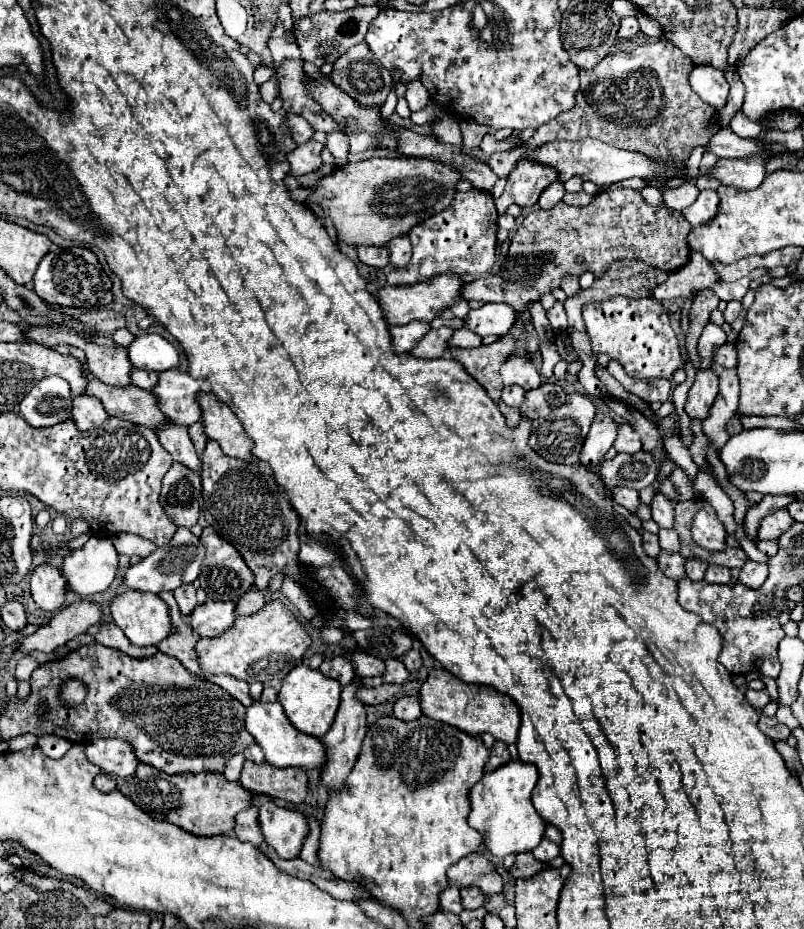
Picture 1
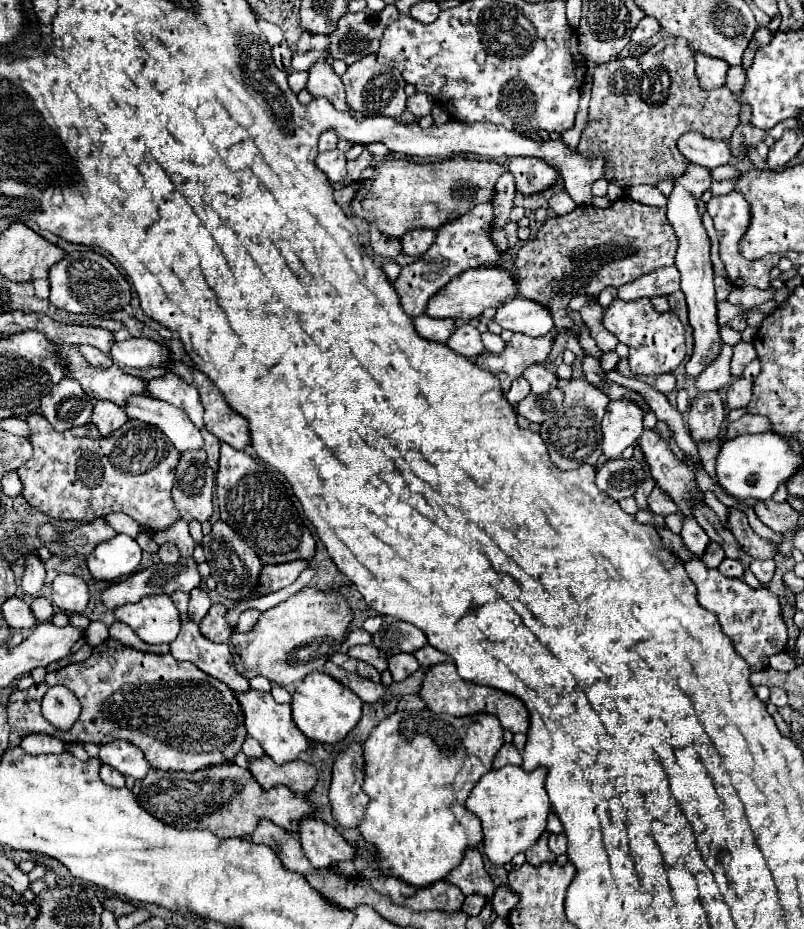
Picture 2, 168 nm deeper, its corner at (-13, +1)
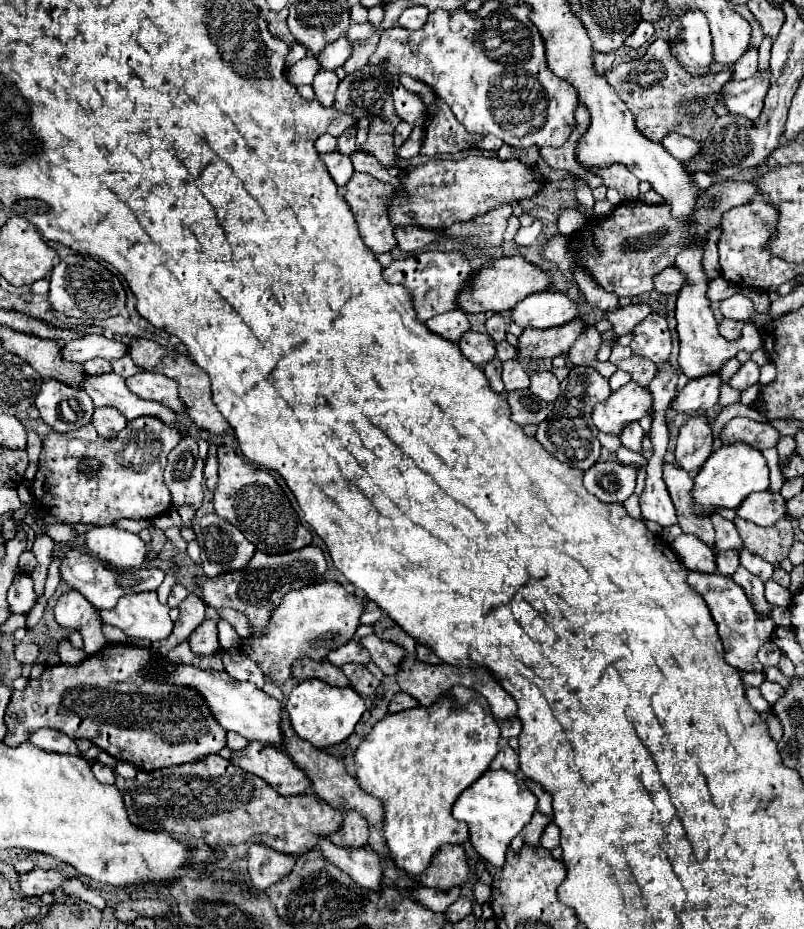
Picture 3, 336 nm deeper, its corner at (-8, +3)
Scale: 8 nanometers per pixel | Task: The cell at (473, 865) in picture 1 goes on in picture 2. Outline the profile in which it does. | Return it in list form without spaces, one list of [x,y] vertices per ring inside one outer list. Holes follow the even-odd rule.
[[[470,848],[458,868],[454,868],[446,882],[458,886],[462,894],[482,894],[486,898],[492,898],[496,892],[496,884],[490,878],[490,874],[484,870],[484,858],[476,848]]]

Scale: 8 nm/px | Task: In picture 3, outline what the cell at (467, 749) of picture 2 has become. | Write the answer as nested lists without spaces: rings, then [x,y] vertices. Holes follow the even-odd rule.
[[[453,686],[427,708],[417,706],[405,712],[387,714],[373,726],[369,736],[359,744],[359,750],[355,752],[357,782],[367,794],[373,794],[385,804],[383,830],[397,868],[409,874],[421,874],[441,844],[459,844],[469,838],[469,828],[451,816],[451,808],[459,794],[489,768],[491,760],[499,752],[497,742],[499,726],[487,700],[465,686]]]

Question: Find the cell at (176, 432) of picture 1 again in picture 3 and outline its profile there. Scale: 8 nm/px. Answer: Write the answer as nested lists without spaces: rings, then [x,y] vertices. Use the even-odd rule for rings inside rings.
[[[83,372],[83,376],[85,378],[83,378],[83,384],[79,384],[79,388],[85,390],[91,396],[95,406],[113,406],[127,420],[133,420],[133,418],[139,418],[139,416],[157,416],[159,420],[177,426],[183,436],[187,434],[183,430],[183,426],[179,424],[179,418],[173,410],[161,406],[159,402],[143,400],[143,398],[131,394],[125,386],[125,380],[119,378],[117,374],[109,372],[109,374],[91,376],[91,374]]]

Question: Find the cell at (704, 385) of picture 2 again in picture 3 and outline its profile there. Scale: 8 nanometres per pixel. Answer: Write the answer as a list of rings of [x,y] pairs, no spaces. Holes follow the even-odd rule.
[[[709,374],[697,380],[689,380],[689,384],[681,392],[677,392],[675,400],[671,402],[671,408],[685,414],[707,412],[717,404],[719,388],[721,388],[719,374]]]

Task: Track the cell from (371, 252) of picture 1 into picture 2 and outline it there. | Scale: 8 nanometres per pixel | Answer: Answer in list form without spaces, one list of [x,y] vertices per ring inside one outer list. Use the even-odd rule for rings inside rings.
[[[370,226],[370,246],[376,254],[396,260],[402,254],[402,246],[400,246],[400,238],[386,238],[384,234],[378,232],[376,226]]]

